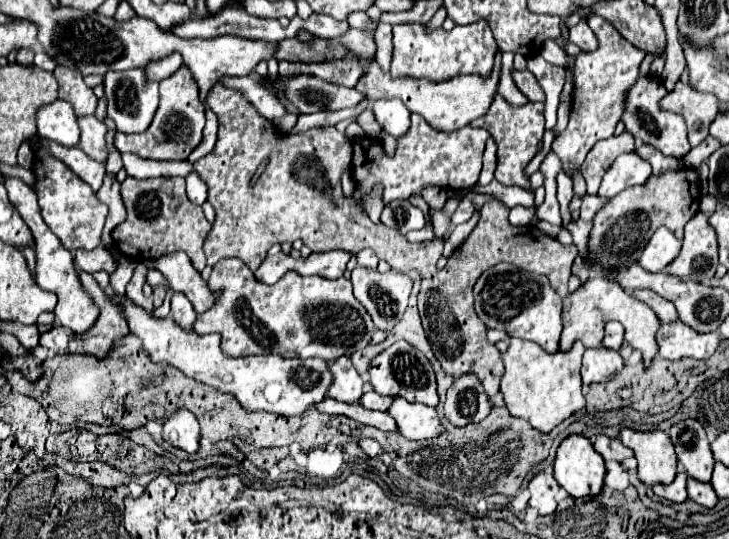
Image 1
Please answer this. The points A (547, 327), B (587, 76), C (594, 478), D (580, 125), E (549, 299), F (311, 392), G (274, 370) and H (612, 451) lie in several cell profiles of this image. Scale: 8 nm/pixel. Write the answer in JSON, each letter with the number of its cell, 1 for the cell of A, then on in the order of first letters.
{"A":1,"B":2,"C":3,"D":2,"E":1,"F":4,"G":4,"H":5}

